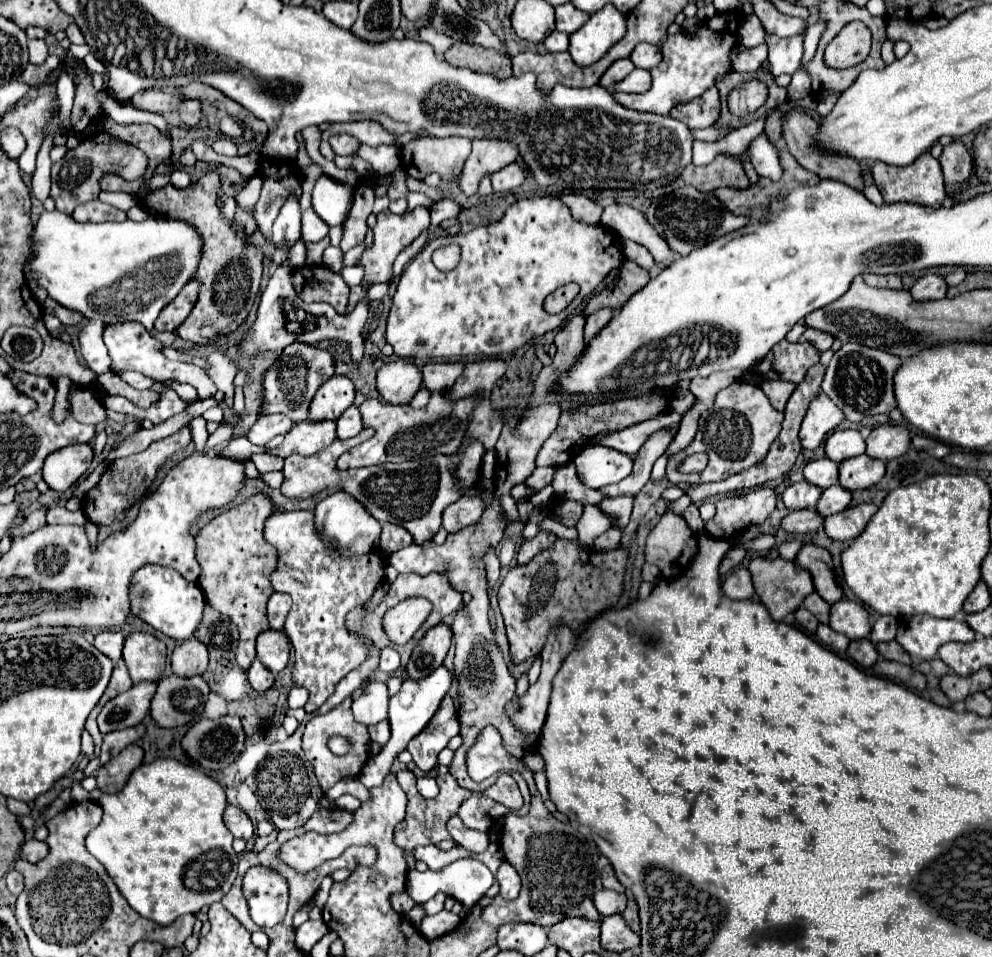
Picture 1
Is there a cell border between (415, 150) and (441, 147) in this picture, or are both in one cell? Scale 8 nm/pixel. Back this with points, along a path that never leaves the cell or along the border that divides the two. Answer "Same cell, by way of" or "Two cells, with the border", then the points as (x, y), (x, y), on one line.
Same cell, by way of (428, 148)

